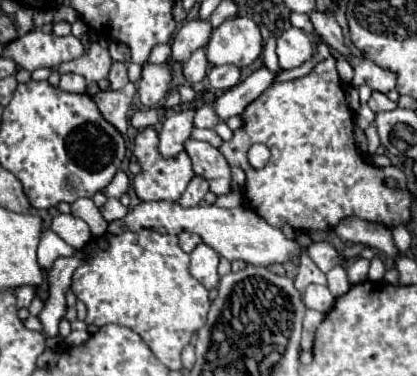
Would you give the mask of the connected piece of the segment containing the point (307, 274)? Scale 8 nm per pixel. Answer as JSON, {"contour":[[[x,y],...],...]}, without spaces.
{"contour":[[[301,259],[299,273],[295,277],[295,287],[299,291],[305,291],[305,287],[311,283],[323,283],[325,285],[325,273],[311,259]]]}

